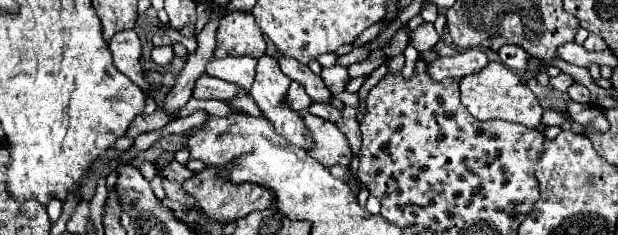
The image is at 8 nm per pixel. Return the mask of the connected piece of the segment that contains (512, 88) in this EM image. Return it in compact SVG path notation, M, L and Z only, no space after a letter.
M489 63L485 69L479 73L467 75L465 79L459 81L461 89L461 103L467 107L467 111L479 119L479 121L489 121L489 119L505 119L513 123L521 123L525 127L537 127L541 123L543 109L539 105L539 99L533 95L533 91L521 83L521 79L507 69L503 63Z

